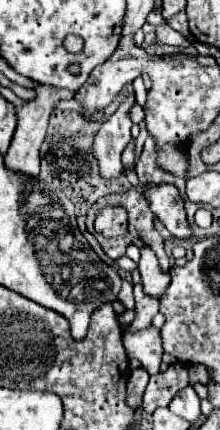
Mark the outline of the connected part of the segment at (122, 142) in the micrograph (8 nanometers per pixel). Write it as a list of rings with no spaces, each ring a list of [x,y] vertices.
[[[124,98],[120,108],[100,126],[92,142],[92,156],[98,162],[98,174],[102,180],[118,180],[122,174],[120,154],[132,140],[130,136],[130,118],[128,110],[134,104],[134,98]]]

